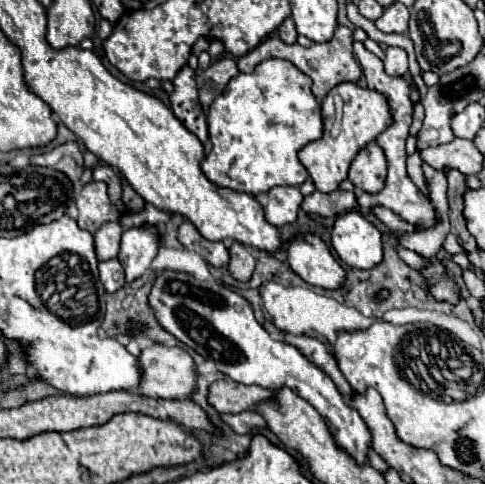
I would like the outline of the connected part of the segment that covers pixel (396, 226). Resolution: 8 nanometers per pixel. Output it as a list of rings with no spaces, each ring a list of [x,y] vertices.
[[[375,206],[375,208],[371,208],[371,212],[373,212],[393,234],[405,234],[405,232],[417,230],[417,226],[411,226],[411,224],[403,222],[399,216],[395,216],[393,212],[389,212],[389,210],[383,208],[383,206]]]

